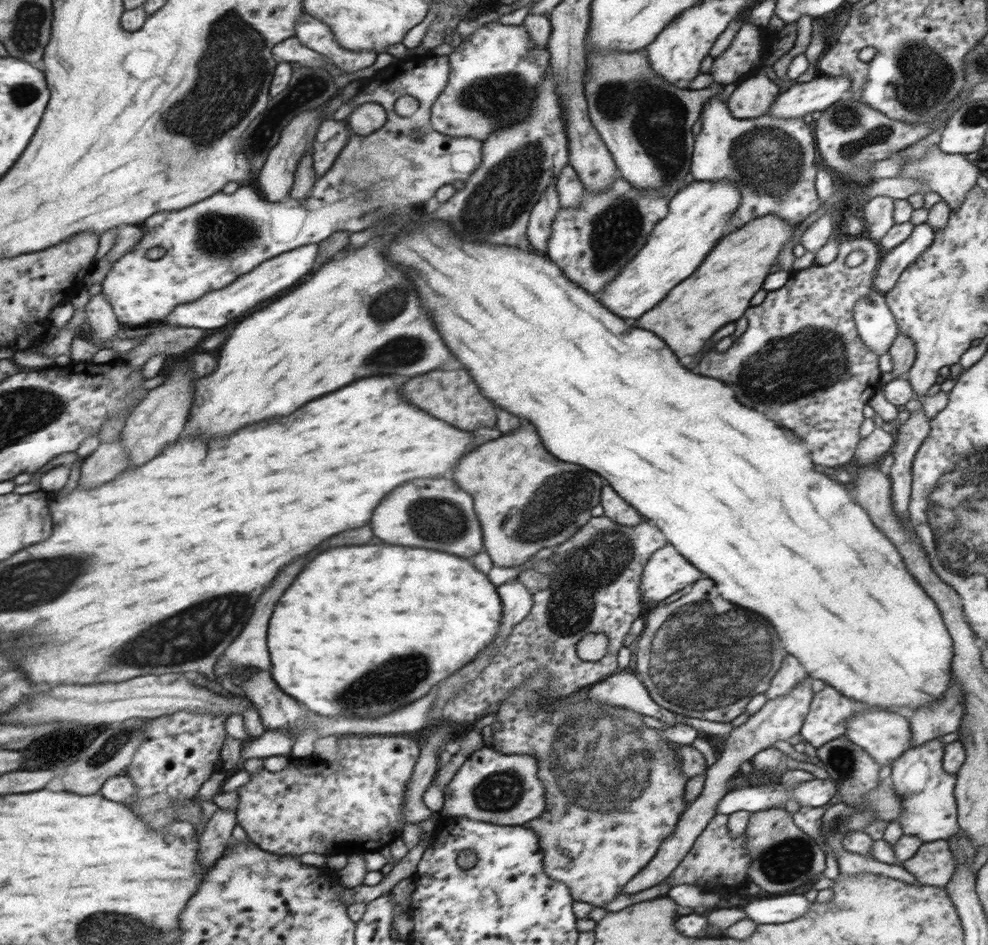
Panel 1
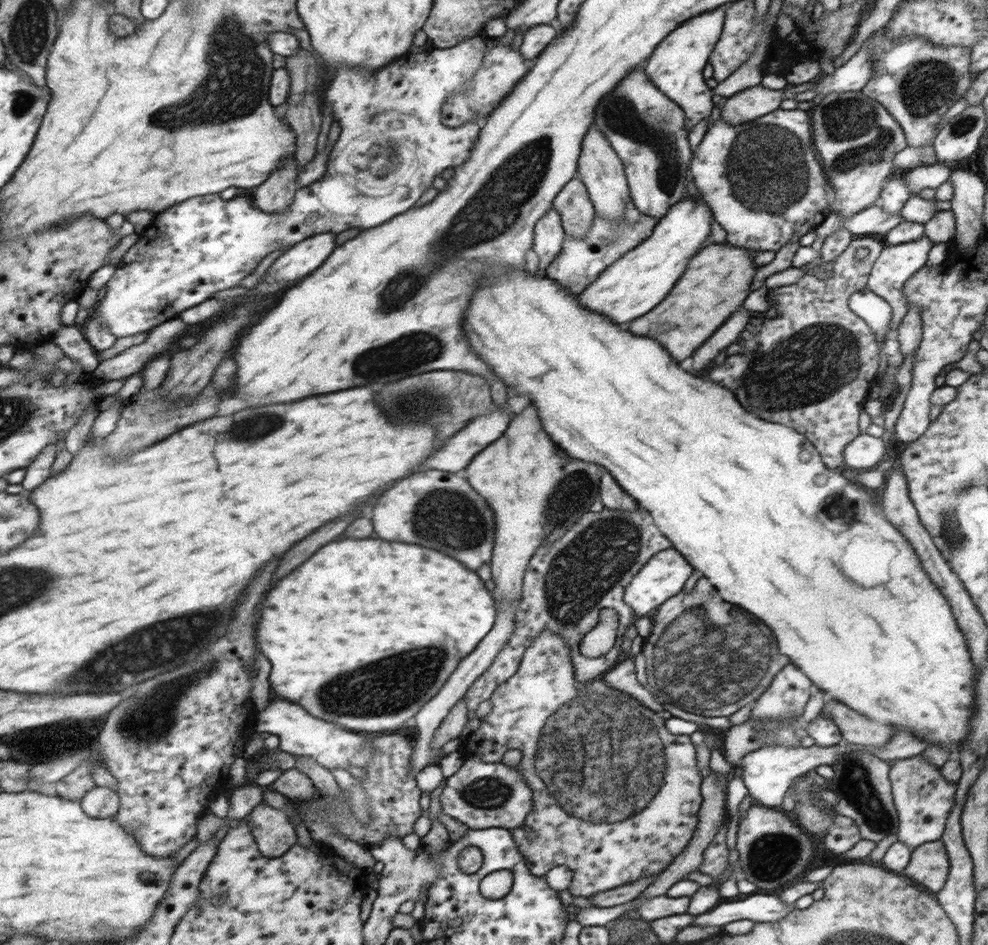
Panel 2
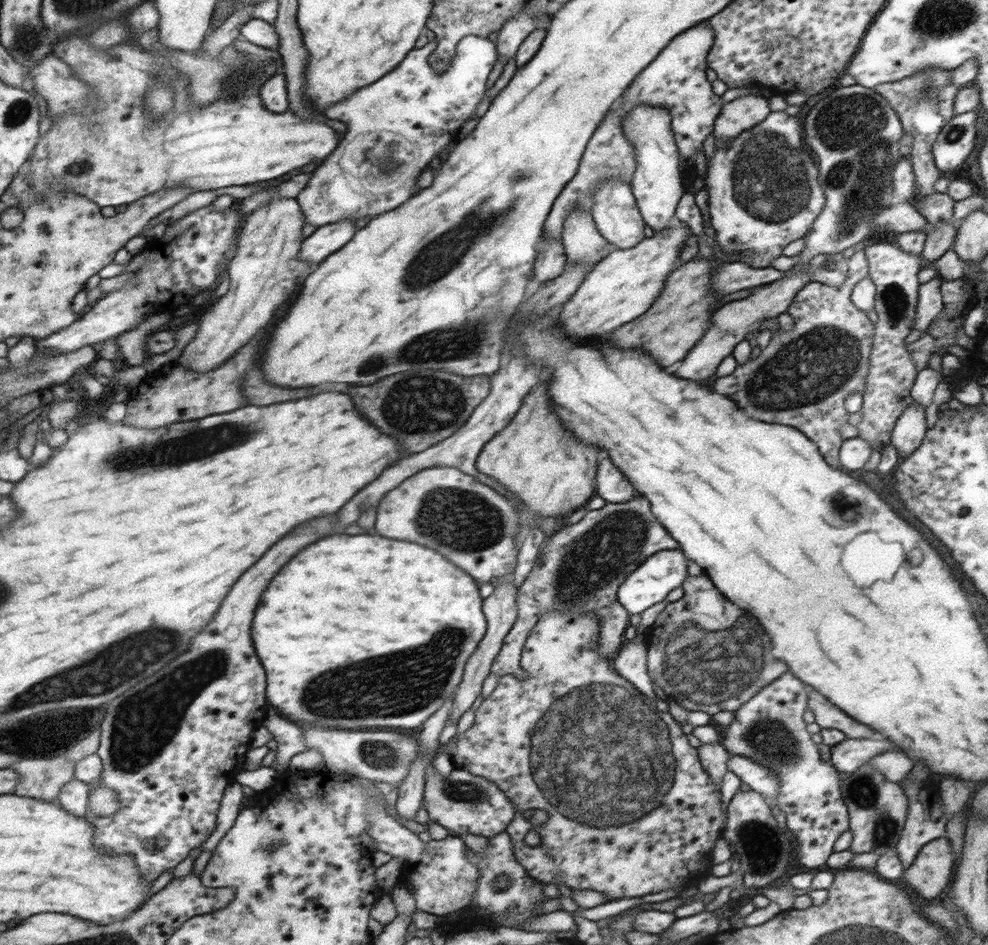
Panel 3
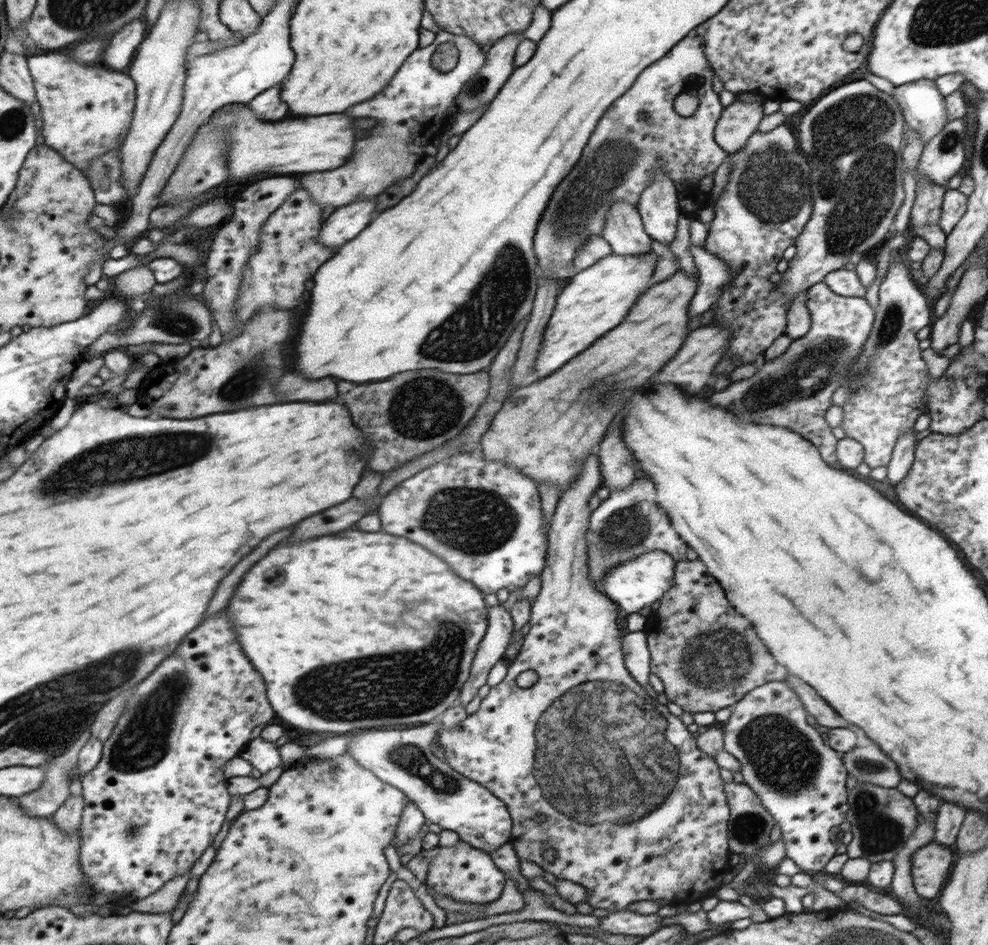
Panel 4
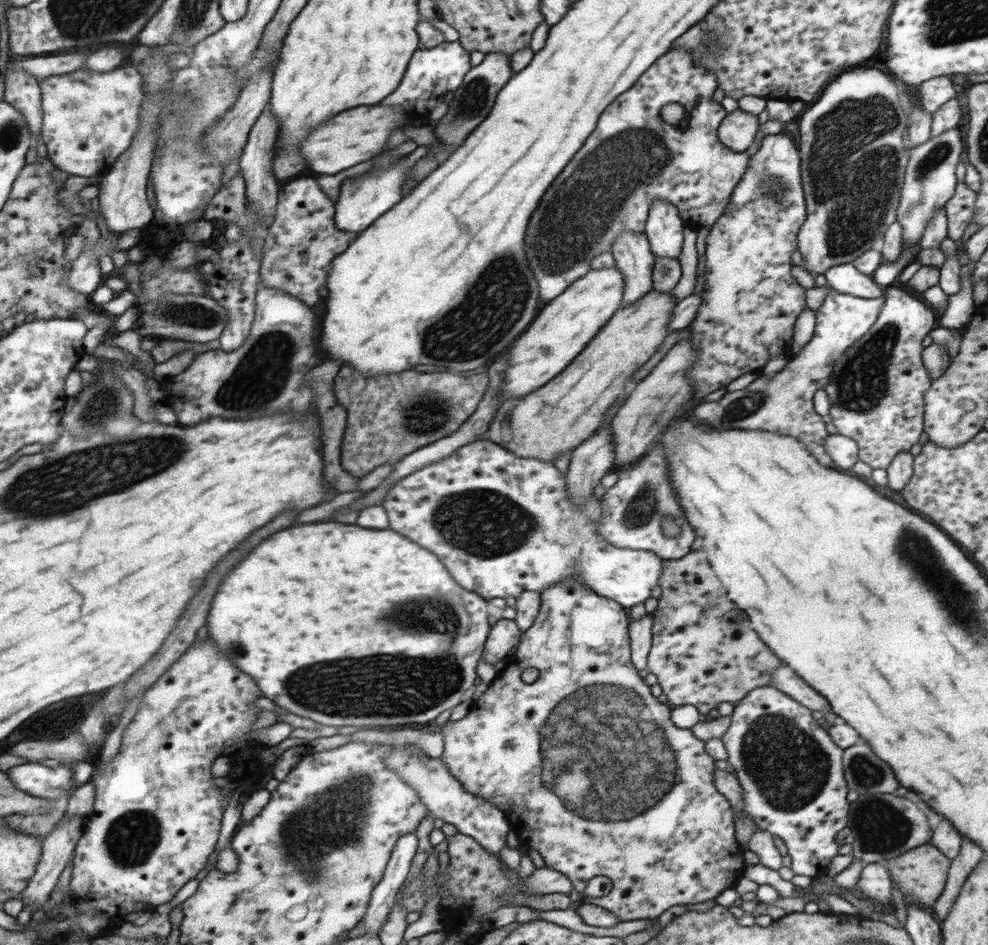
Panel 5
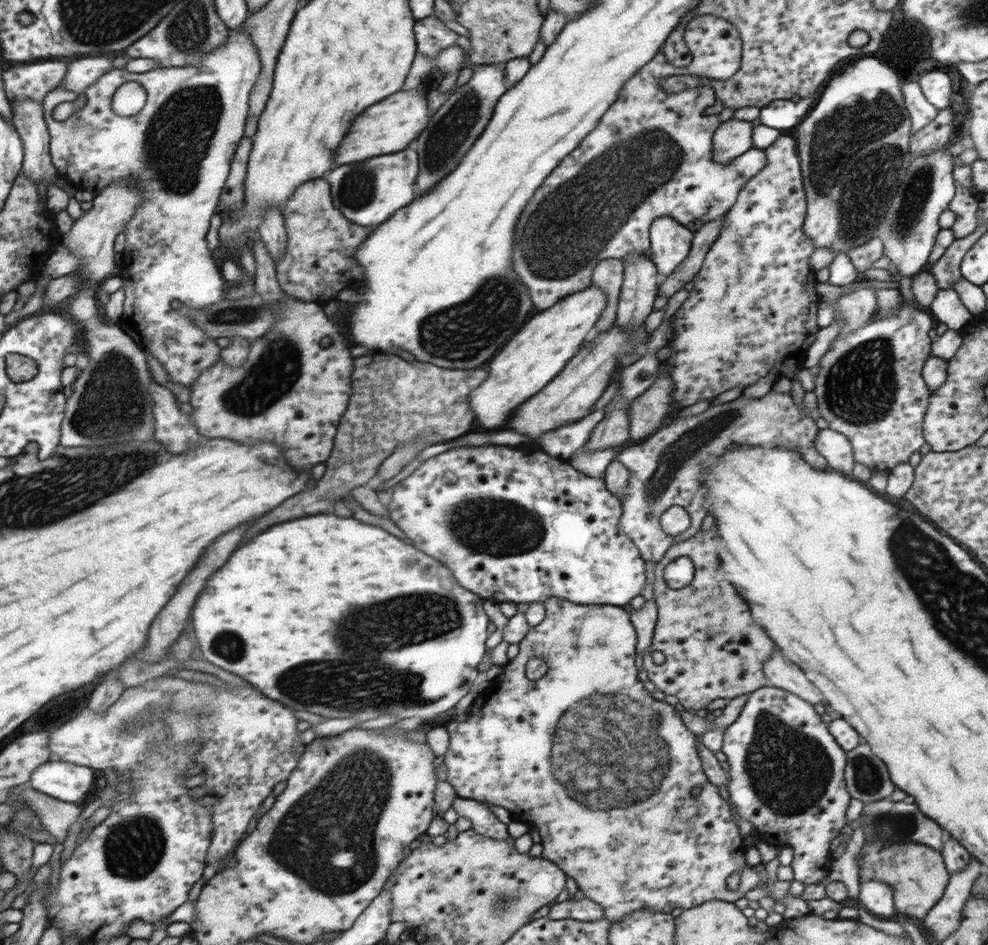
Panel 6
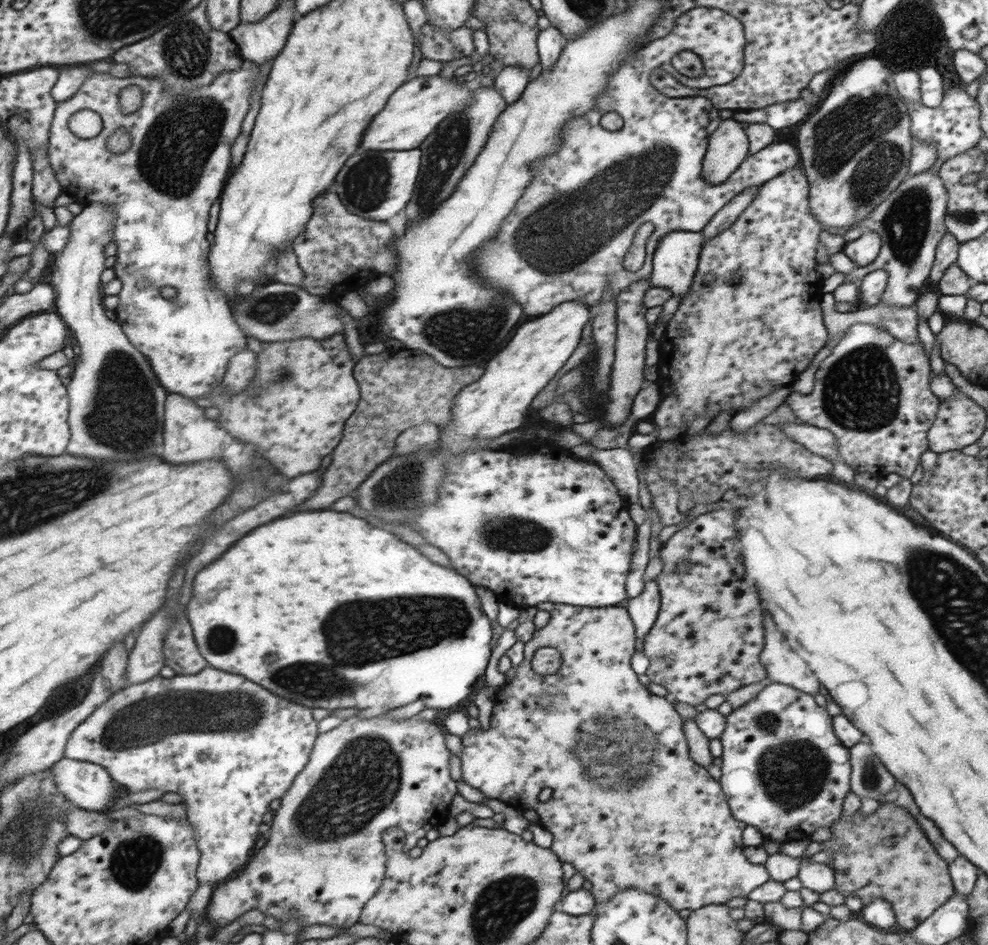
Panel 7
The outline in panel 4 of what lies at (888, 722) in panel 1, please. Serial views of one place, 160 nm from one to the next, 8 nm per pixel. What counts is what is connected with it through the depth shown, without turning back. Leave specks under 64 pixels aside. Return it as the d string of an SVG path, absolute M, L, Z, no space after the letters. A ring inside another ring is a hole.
M788 676L786 682L792 687L792 684L796 684L797 695L800 696L800 700L808 709L808 712L812 713L812 716L816 718L818 726L826 731L833 728L854 728L849 722L846 722L842 716L836 714L835 709L831 707L816 692L812 685L809 685L807 681L801 678L794 678L794 676Z

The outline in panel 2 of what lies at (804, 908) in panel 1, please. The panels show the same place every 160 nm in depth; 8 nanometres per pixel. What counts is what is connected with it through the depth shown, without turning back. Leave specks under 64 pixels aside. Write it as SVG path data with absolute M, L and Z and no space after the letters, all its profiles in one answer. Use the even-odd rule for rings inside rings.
M754 892L754 896L748 896L738 902L728 902L716 906L712 912L696 916L696 926L724 926L734 920L752 920L752 922L778 922L794 907L781 901L778 896L768 896Z

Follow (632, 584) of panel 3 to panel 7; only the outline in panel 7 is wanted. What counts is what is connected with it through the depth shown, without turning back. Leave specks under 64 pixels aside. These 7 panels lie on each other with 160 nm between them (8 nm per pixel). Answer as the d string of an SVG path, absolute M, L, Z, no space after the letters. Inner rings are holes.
M478 450L478 452L462 452L462 454L448 455L443 460L447 468L443 483L438 488L438 496L434 504L422 505L411 518L410 524L424 538L428 544L439 548L450 560L452 568L460 572L472 584L487 588L494 593L500 603L510 602L519 609L536 608L540 602L553 602L554 604L571 604L577 607L616 607L622 600L626 600L626 579L632 566L632 552L634 552L634 534L636 524L630 520L626 510L626 502L618 496L619 489L614 481L604 472L604 469L594 461L578 462L570 456L556 458L554 454L546 452L524 452L524 454L506 454L506 450L499 451Z

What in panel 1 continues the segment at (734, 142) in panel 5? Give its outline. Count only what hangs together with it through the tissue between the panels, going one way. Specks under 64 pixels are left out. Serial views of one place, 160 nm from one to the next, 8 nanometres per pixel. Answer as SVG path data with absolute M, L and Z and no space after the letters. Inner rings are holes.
M766 73L742 80L730 94L727 107L731 115L742 119L758 118L766 115L778 98L778 86L768 78Z

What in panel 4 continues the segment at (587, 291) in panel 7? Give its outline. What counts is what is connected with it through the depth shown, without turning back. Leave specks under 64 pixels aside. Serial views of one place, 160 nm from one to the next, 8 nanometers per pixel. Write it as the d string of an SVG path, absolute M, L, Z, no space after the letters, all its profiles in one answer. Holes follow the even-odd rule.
M687 34L676 46L666 53L660 60L647 66L637 77L635 83L622 94L602 116L598 122L586 150L582 152L582 158L576 164L576 172L568 174L568 180L562 180L560 188L556 188L548 208L542 213L536 234L533 240L533 249L538 258L538 264L544 269L544 276L556 277L562 282L568 281L573 274L574 258L576 251L587 241L589 236L600 235L607 222L607 214L612 204L619 200L625 200L637 206L640 193L651 183L651 174L656 167L660 167L668 176L679 184L679 192L685 215L692 220L698 220L697 216L706 208L714 188L714 172L724 158L728 156L723 148L720 148L715 140L715 127L726 110L718 94L712 90L712 70L708 66L707 56L704 56L705 40L701 36ZM686 92L698 98L698 110L694 116L688 116L684 120L676 120L674 112L674 100L676 96Z

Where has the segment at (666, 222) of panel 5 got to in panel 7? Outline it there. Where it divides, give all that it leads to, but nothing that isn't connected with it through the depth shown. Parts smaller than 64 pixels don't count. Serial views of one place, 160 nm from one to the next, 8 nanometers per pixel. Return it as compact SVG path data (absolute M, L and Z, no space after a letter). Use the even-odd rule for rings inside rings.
M672 231L664 235L654 254L654 270L649 278L651 288L660 287L666 294L680 296L682 300L694 286L694 278L698 274L699 256L702 254L703 244L702 231Z

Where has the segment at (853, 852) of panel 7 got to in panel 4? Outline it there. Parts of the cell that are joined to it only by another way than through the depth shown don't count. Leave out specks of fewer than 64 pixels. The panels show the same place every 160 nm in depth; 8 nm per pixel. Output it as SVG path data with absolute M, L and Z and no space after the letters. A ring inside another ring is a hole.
M933 841L919 848L910 860L915 891L923 902L928 902L943 894L960 855L956 846L945 847Z

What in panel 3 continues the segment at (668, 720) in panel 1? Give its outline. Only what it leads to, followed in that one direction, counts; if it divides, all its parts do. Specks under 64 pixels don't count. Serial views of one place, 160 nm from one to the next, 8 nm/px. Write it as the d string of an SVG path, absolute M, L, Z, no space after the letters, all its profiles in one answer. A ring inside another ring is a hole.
M646 635L635 636L613 660L615 671L630 684L635 684L649 698L655 700L654 684L648 675Z

